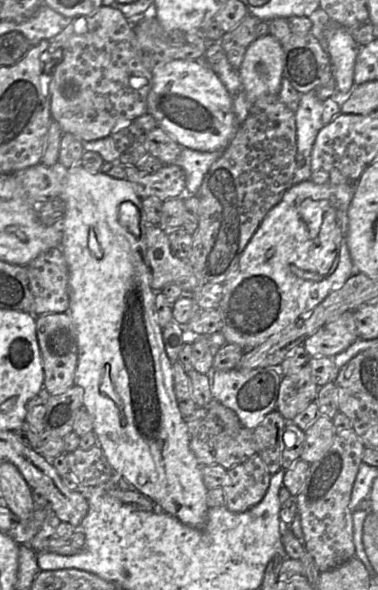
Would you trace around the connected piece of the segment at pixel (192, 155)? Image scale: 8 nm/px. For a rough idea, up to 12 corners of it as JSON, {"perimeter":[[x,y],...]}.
{"perimeter":[[182,148],[174,163],[186,176],[185,194],[197,195],[224,150]]}

